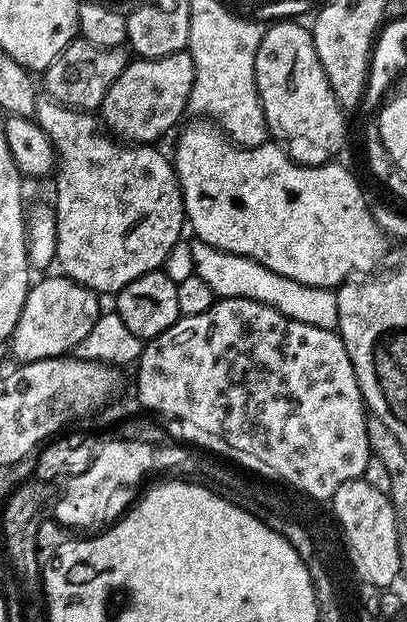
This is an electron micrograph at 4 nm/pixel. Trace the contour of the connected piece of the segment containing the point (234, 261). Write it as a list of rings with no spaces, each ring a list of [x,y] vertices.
[[[193,239],[191,243],[192,264],[196,267],[193,268],[195,275],[200,276],[202,282],[206,282],[206,286],[210,286],[210,290],[216,292],[217,297],[253,300],[259,304],[269,304],[271,308],[279,310],[283,316],[289,316],[298,322],[306,322],[310,326],[322,326],[323,328],[330,329],[336,328],[336,323],[338,322],[338,302],[336,301],[336,294],[333,289],[315,288],[314,286],[306,286],[302,282],[294,282],[282,274],[274,274],[274,270],[270,270],[250,258],[239,256],[233,252],[223,252],[214,246],[204,244],[201,240]]]

